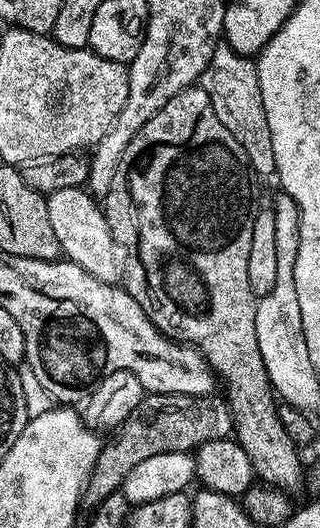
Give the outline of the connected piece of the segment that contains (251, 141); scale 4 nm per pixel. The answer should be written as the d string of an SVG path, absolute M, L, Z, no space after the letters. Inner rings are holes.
M219 43L207 67L198 77L198 84L207 91L219 123L234 135L246 151L254 174L260 178L274 176L277 164L271 139L275 133L267 124L269 115L268 110L263 107L262 92L259 91L256 62L246 54L235 52L229 45Z

